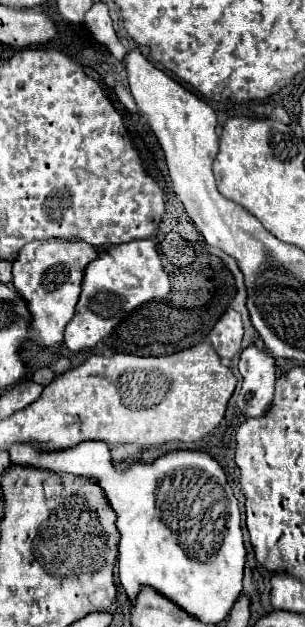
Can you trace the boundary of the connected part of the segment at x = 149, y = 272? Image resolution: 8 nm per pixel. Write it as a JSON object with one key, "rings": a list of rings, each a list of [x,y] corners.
{"rings":[[[136,239],[130,243],[120,243],[106,247],[98,259],[86,267],[82,295],[76,305],[76,315],[64,331],[64,345],[72,353],[90,351],[100,339],[108,337],[112,329],[136,307],[164,299],[170,293],[170,279],[162,269],[156,243],[150,239]]]}

